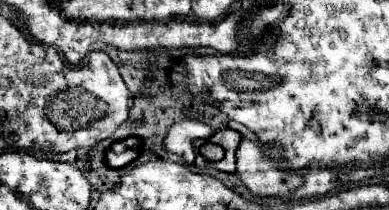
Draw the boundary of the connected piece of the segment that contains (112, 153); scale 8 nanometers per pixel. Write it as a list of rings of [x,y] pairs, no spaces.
[[[130,136],[126,140],[120,140],[120,142],[114,142],[108,150],[106,150],[106,164],[110,168],[122,168],[130,162],[134,162],[138,158],[142,150],[142,142],[140,138],[136,136]]]

